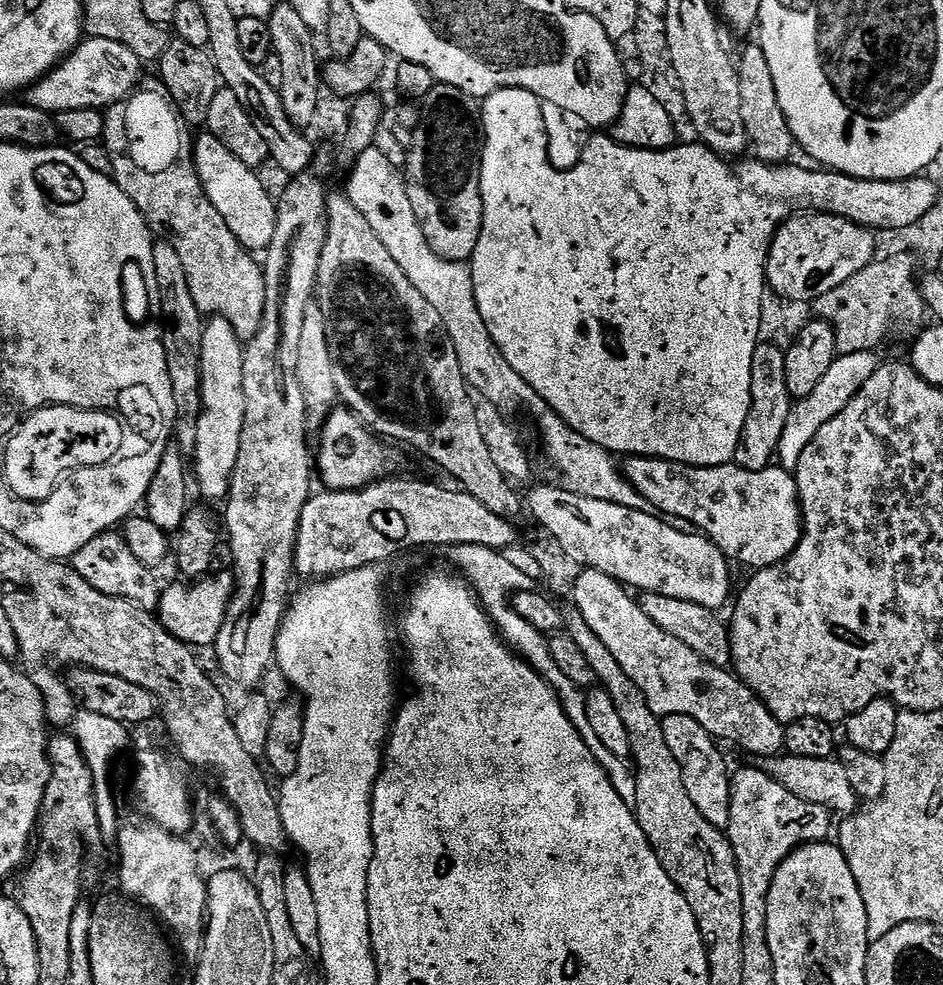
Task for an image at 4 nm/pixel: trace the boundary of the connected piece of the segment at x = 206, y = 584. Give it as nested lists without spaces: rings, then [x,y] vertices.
[[[216,570],[198,580],[180,583],[184,584],[172,584],[160,593],[158,609],[160,625],[174,638],[178,638],[193,649],[211,649],[222,630],[222,622],[226,622],[226,614],[234,591],[233,573]]]

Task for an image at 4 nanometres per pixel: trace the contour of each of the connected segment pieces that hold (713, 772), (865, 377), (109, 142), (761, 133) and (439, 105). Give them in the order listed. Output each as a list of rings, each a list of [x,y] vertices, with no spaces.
[[[674,714],[663,717],[660,721],[662,734],[666,734],[666,746],[674,753],[678,766],[682,766],[682,782],[686,786],[686,794],[690,794],[690,802],[698,806],[702,818],[710,822],[710,826],[721,830],[727,829],[730,822],[730,767],[720,753],[721,745],[694,718],[686,714]]]
[[[875,351],[837,355],[835,362],[831,364],[830,369],[826,370],[825,377],[818,382],[813,393],[793,403],[790,415],[786,418],[785,429],[782,430],[779,450],[776,455],[782,468],[791,472],[796,470],[803,451],[814,440],[822,426],[830,422],[831,418],[836,418],[857,396],[858,390],[870,380],[875,370],[880,368],[882,360],[877,356]]]
[[[137,90],[128,99],[120,100],[117,104],[113,104],[111,108],[107,109],[104,117],[104,134],[102,137],[104,148],[110,154],[110,162],[112,163],[111,177],[116,181],[116,185],[132,199],[134,206],[138,206],[138,210],[144,215],[144,221],[148,223],[148,227],[152,229],[153,233],[159,239],[170,242],[170,246],[174,246],[174,250],[178,250],[178,258],[182,258],[182,270],[186,270],[188,275],[190,294],[194,298],[194,306],[198,306],[198,310],[205,317],[221,316],[226,318],[226,322],[230,322],[230,326],[234,326],[234,330],[240,335],[241,341],[247,342],[255,336],[264,317],[264,307],[266,306],[264,269],[261,261],[251,251],[243,248],[238,242],[238,238],[234,238],[234,234],[230,234],[230,226],[226,226],[226,222],[222,222],[222,214],[218,214],[218,210],[214,210],[214,202],[210,202],[210,198],[206,194],[206,190],[196,173],[196,164],[192,160],[193,141],[190,139],[190,136],[188,140],[188,136],[184,131],[186,131],[186,125],[180,119],[180,113],[176,111],[176,105],[168,99],[163,91],[143,92],[143,90]]]
[[[752,42],[741,54],[740,60],[738,56],[735,65],[738,94],[742,94],[742,126],[746,126],[751,155],[764,164],[791,161],[792,151],[797,151],[798,145],[786,122],[786,114],[782,114],[782,102],[778,102],[778,94],[774,90],[774,74],[770,71],[770,62],[766,62],[766,54],[759,43]]]
[[[439,82],[422,104],[426,111],[413,131],[413,145],[406,152],[408,161],[402,164],[406,194],[410,194],[410,206],[414,206],[430,250],[438,258],[462,264],[471,261],[482,234],[482,104],[477,97],[458,90],[458,86]]]

